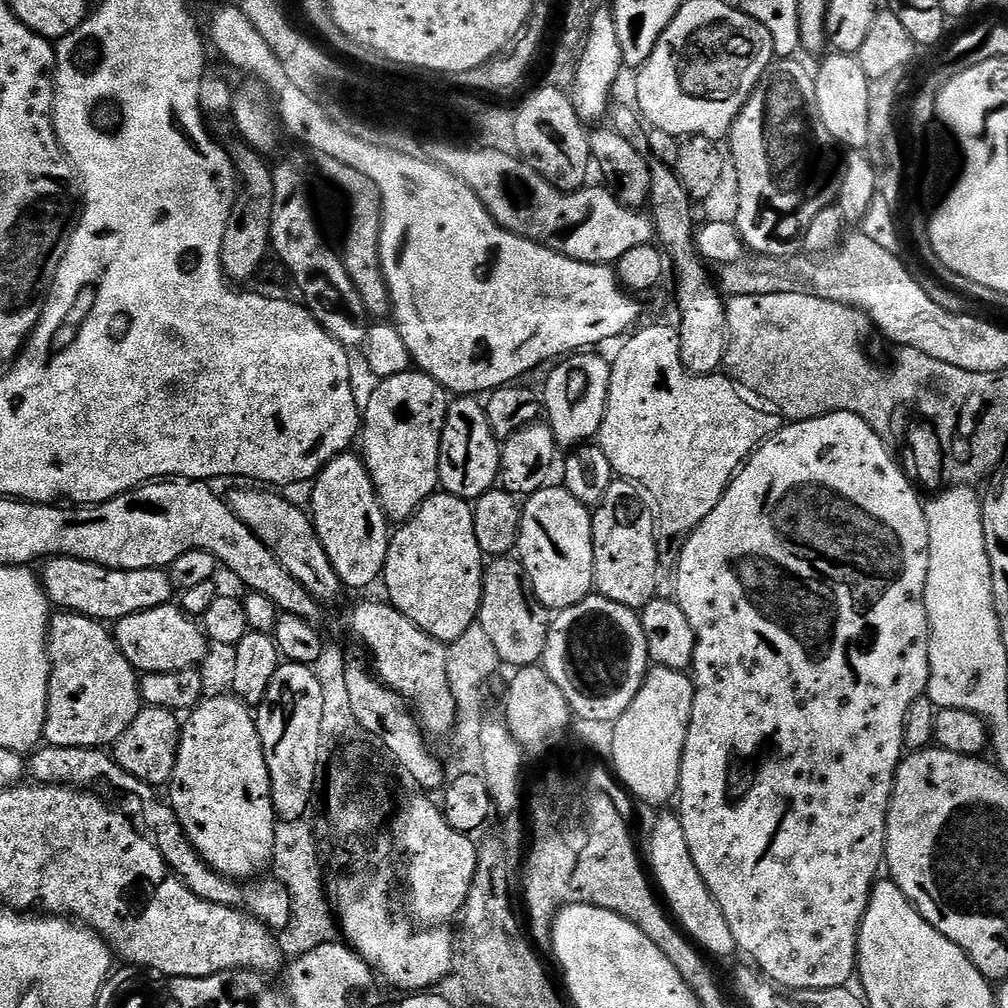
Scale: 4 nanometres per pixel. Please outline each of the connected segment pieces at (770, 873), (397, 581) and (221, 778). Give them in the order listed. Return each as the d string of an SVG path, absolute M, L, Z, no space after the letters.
M831 412L813 420L785 423L745 460L718 506L688 533L676 564L674 600L696 631L690 669L696 693L680 767L678 817L694 865L721 907L739 951L749 952L760 963L759 971L784 990L843 988L851 976L853 979L860 923L868 909L872 885L885 863L888 807L896 771L906 752L904 719L912 703L927 693L932 673L924 601L930 566L925 501L920 500L907 474L896 465L880 434L850 412Z
M443 490L431 496L412 517L403 521L400 528L391 533L388 541L388 553L382 573L382 585L388 591L387 599L392 607L397 608L414 626L451 646L457 640L467 637L473 624L477 623L480 614L480 603L484 593L484 570L486 555L479 548L475 534L475 514L473 505L467 500L452 496Z
M209 695L187 713L180 733L176 765L166 793L172 800L182 830L205 863L223 876L244 882L248 880L247 876L255 874L256 868L267 869L271 865L278 821L272 805L270 774L253 709L236 699L235 695L227 695Z

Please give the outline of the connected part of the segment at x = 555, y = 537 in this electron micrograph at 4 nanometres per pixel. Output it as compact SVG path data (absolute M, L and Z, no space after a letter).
M552 487L540 488L523 501L518 559L540 603L549 610L563 610L582 602L594 592L592 512L589 505L578 502L567 488Z

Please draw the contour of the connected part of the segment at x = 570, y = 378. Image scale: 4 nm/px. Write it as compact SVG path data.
M584 350L579 354L569 355L561 359L560 365L549 376L542 389L544 404L548 407L547 423L552 426L552 433L561 449L575 449L584 446L591 438L599 437L600 427L606 414L606 402L610 390L611 363L592 350Z

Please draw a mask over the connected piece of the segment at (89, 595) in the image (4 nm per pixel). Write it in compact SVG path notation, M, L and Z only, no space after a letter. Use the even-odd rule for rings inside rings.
M69 556L49 559L43 568L42 583L44 593L48 595L49 605L65 612L89 616L91 620L115 622L130 614L138 614L146 610L154 610L163 604L171 604L174 600L172 577L163 568L114 570Z

